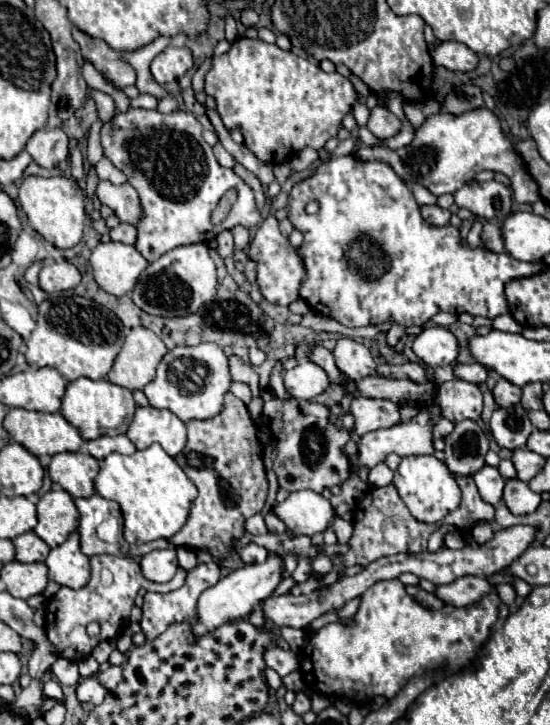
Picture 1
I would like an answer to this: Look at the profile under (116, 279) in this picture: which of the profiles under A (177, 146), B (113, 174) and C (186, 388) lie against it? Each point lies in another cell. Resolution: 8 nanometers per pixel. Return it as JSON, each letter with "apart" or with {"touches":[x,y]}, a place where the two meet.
{"A":{"touches":[141,254]},"B":"apart","C":"apart"}

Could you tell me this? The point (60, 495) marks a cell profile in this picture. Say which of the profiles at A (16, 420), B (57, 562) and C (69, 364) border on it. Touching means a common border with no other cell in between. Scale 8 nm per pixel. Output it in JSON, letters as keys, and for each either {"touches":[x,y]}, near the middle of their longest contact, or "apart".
{"A":"apart","B":{"touches":[65,540]},"C":"apart"}

